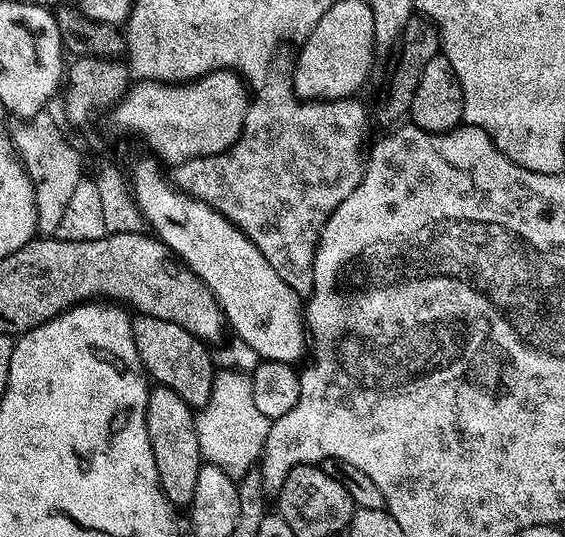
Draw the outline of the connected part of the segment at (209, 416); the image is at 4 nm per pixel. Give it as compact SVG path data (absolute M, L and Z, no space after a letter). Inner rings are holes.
M225 370L213 375L212 393L206 406L199 409L195 421L201 457L233 478L243 476L263 455L271 424L254 406L251 379L245 373Z

